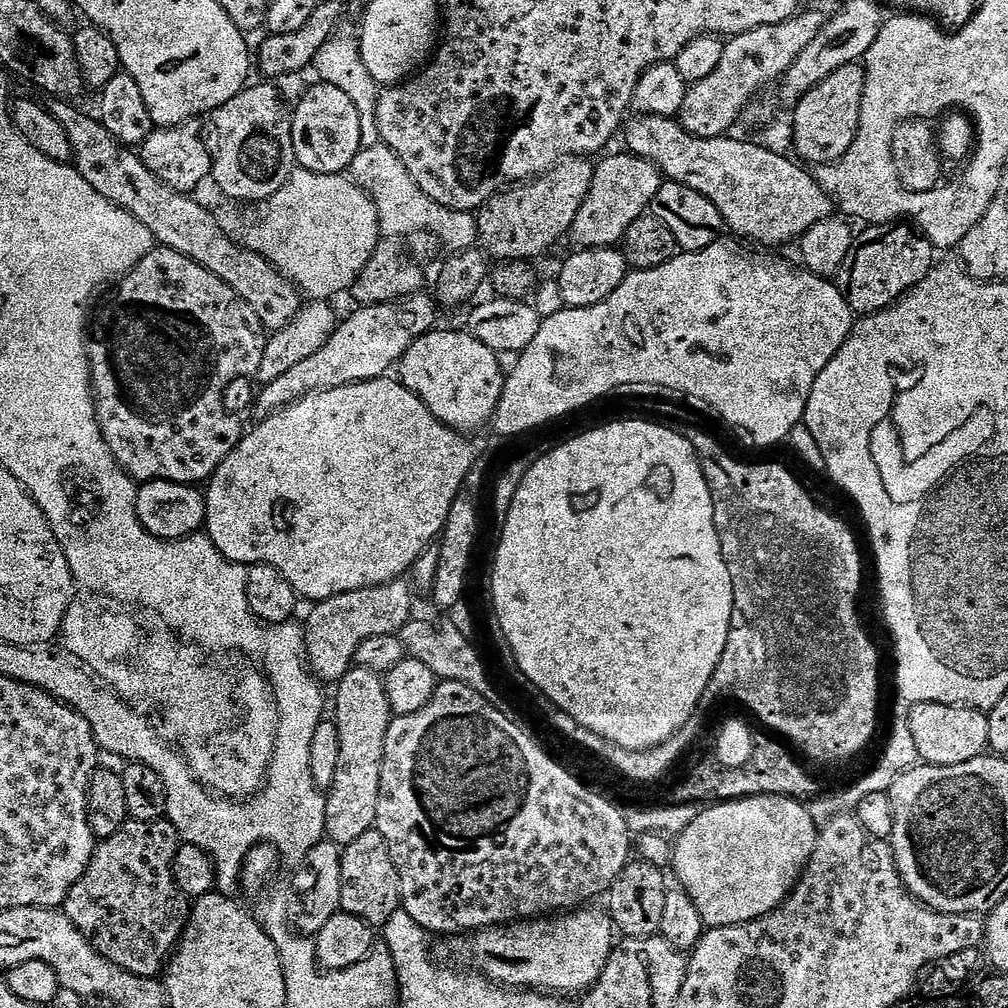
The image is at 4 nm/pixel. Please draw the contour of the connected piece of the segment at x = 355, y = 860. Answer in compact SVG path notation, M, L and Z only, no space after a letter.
M373 830L354 838L343 849L341 858L341 909L367 921L384 926L395 912L401 911L399 872L390 858L386 839Z

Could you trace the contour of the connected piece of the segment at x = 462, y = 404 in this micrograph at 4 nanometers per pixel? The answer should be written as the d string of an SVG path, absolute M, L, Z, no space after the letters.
M433 330L413 340L412 345L404 352L403 360L399 361L399 379L404 387L415 392L425 406L436 415L442 423L458 432L472 434L475 428L480 428L484 423L489 423L496 403L504 393L504 381L506 379L505 369L500 369L501 357L487 348L483 342L471 332L439 332Z

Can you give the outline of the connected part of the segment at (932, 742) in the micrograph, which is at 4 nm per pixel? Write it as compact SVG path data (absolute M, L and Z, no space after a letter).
M913 704L910 713L906 716L910 732L914 736L919 759L925 764L937 764L944 770L951 770L956 764L968 764L971 760L985 755L988 748L988 718L983 711L972 706L958 704Z

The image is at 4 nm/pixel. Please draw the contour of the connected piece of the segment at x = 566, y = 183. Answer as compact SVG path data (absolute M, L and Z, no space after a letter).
M565 156L559 164L554 165L548 172L537 175L535 178L529 179L527 182L521 183L519 186L509 187L512 188L509 192L504 192L504 190L497 191L496 195L483 201L482 207L484 207L484 209L481 210L480 216L478 215L478 232L482 237L482 240L485 240L485 242L488 243L489 249L487 248L487 251L491 253L492 256L493 254L496 255L496 260L500 262L508 260L527 261L529 259L528 256L542 255L543 252L555 242L555 240L560 240L562 238L564 240L565 237L569 235L574 218L577 217L578 210L582 206L583 200L587 196L587 192L590 190L591 180L594 178L595 168L596 164L593 163L593 161L587 156Z

